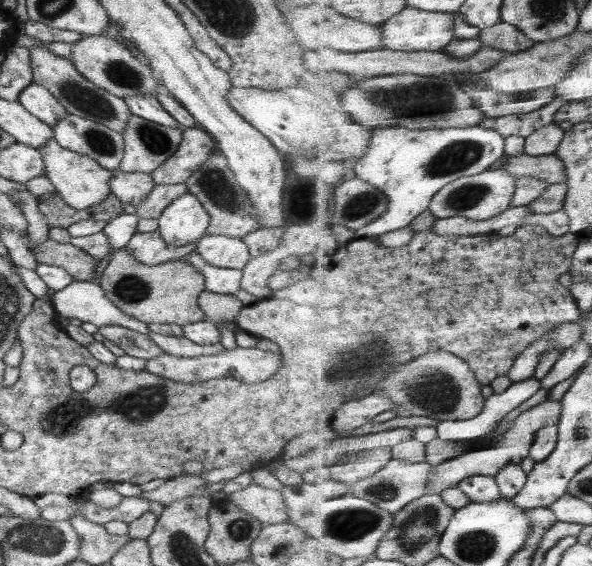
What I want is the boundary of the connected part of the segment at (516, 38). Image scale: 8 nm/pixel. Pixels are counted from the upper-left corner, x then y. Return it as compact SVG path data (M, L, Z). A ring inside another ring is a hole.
M500 22L491 28L486 28L479 35L486 46L503 49L512 54L528 51L539 42L526 35L517 25Z

